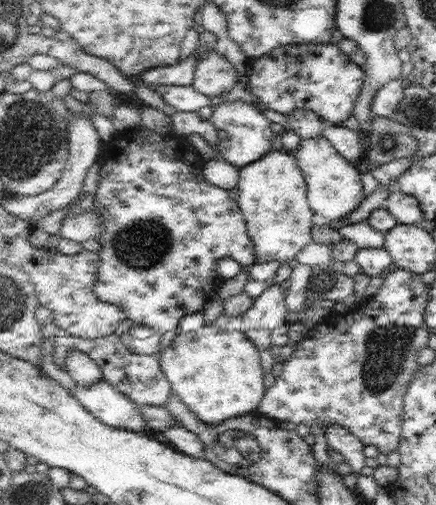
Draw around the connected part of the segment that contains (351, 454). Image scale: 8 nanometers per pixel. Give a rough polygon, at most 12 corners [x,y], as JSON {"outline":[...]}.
{"outline":[[341,423],[326,429],[330,449],[340,452],[355,475],[367,467],[365,443]]}

